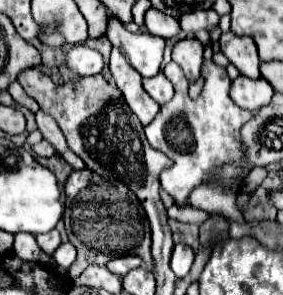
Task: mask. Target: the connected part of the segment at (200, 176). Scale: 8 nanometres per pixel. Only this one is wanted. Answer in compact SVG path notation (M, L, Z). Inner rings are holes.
M203 60L201 76L205 84L195 100L189 98L189 82L179 64L169 62L163 68L163 74L171 80L175 94L165 106L161 106L155 120L145 126L145 134L153 148L161 150L173 160L173 166L161 174L161 188L177 200L177 206L183 206L191 190L209 180L213 168L235 162L243 156L241 144L233 136L237 136L243 122L251 120L251 112L235 106L235 102L229 98L231 78L227 76L227 70L217 66L213 60Z

